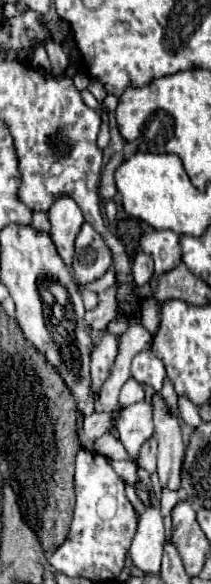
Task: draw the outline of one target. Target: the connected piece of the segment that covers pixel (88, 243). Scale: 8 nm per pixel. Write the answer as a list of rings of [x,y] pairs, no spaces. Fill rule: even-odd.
[[[84,222],[74,244],[74,258],[72,258],[72,274],[78,284],[90,284],[106,274],[112,266],[112,254],[104,244],[102,236]]]

